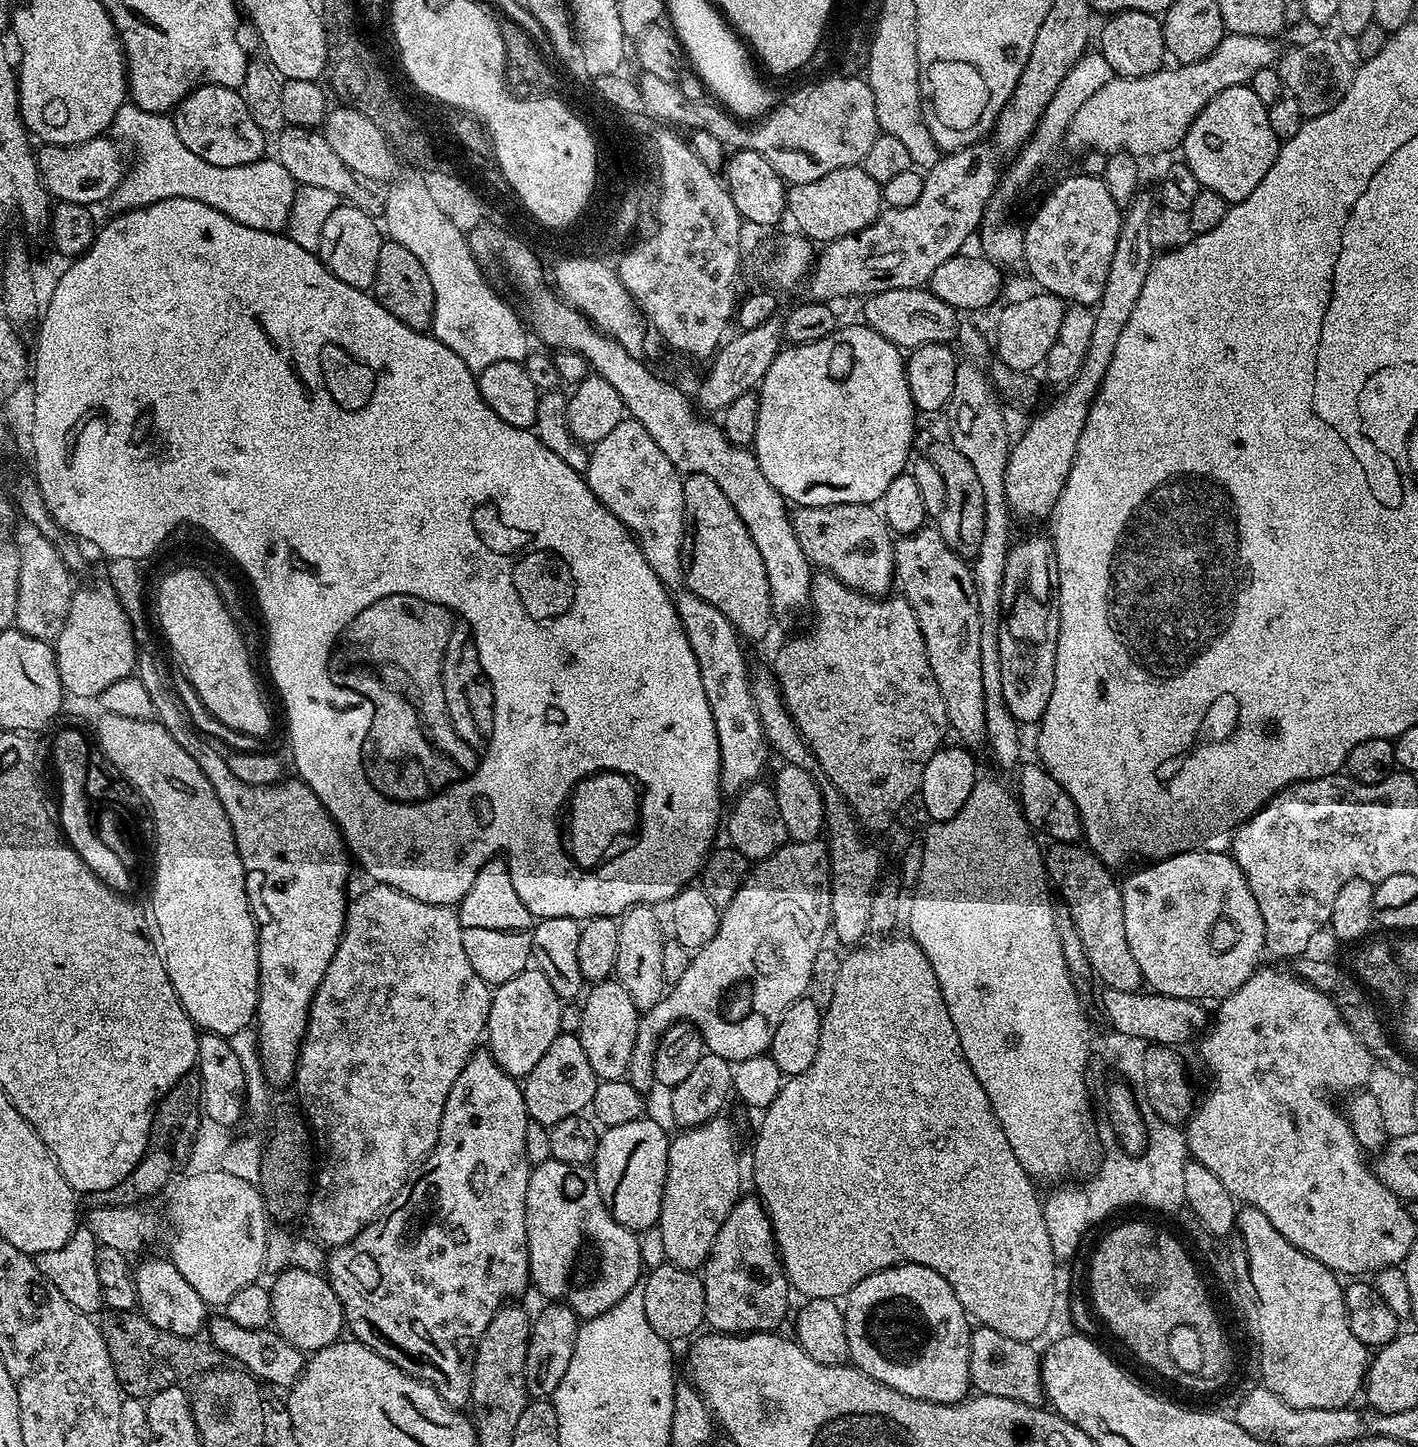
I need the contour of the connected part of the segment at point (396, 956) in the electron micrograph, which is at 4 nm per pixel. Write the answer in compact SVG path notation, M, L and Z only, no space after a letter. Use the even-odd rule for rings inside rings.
M373 883L372 888L368 888L360 897L353 899L348 905L348 917L344 920L344 933L338 942L338 950L334 950L334 958L330 958L330 966L326 966L326 974L322 978L322 982L318 986L318 990L312 999L312 1005L308 1011L308 1028L304 1032L304 1041L300 1044L300 1057L296 1059L296 1074L294 1077L294 1089L296 1088L296 1096L298 1107L314 1137L314 1148L318 1153L318 1167L314 1172L314 1183L312 1191L309 1195L306 1205L306 1220L312 1223L312 1228L315 1239L324 1246L339 1246L348 1244L356 1235L363 1230L364 1225L376 1219L384 1211L384 1207L399 1194L402 1186L408 1183L414 1169L419 1165L420 1161L432 1151L432 1147L436 1144L436 1139L440 1133L440 1123L442 1122L442 1110L446 1106L446 1098L450 1094L450 1086L454 1086L454 1078L458 1078L458 1074L462 1074L462 1066L466 1066L466 1062L472 1059L472 1053L477 1051L479 1042L485 1035L488 1027L488 1015L490 1014L490 1006L492 1005L493 989L485 980L478 978L478 974L474 974L474 966L470 966L470 958L466 958L466 949L462 947L462 926L460 925L460 917L455 907L446 904L427 904L426 902L418 902L418 898L410 898L406 894L402 894L398 890L394 890L385 884Z

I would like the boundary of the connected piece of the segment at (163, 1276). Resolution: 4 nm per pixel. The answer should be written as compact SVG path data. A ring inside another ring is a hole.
M163 1259L144 1260L140 1265L135 1265L136 1303L139 1311L151 1324L158 1326L158 1330L189 1338L199 1337L199 1332L205 1331L206 1321L209 1319L209 1305L202 1298L198 1298L198 1290L194 1290L194 1286L190 1286L190 1282L186 1282L186 1278L178 1274L171 1259Z

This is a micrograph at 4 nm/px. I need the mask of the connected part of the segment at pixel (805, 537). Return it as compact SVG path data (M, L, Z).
M870 504L797 507L791 518L794 538L798 538L802 554L806 554L819 571L837 576L846 586L866 596L883 598L893 591L896 576L894 533L879 507Z

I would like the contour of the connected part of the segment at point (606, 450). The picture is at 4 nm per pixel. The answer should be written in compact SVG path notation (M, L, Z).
M626 418L602 438L602 442L591 445L586 456L588 471L586 479L590 490L618 518L636 537L640 543L642 554L646 554L646 562L650 562L650 570L658 574L672 596L678 618L684 627L686 638L690 642L690 650L694 650L694 658L698 662L698 674L702 678L702 690L706 690L706 702L710 702L710 714L714 718L714 726L718 734L718 746L720 747L720 787L725 793L736 794L749 784L761 779L760 771L764 763L770 757L768 741L764 739L762 722L758 718L758 712L752 698L752 682L748 664L744 661L744 652L740 649L741 637L735 626L725 618L721 612L714 610L710 602L702 602L698 594L694 594L686 586L684 581L685 557L680 557L680 551L685 551L684 543L684 482L682 474L662 454L658 442L650 438L646 426L642 422Z

